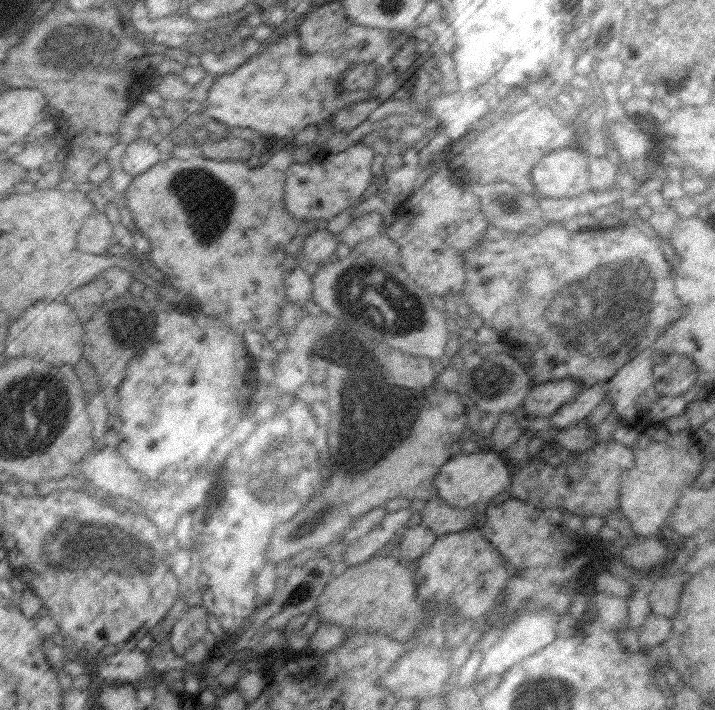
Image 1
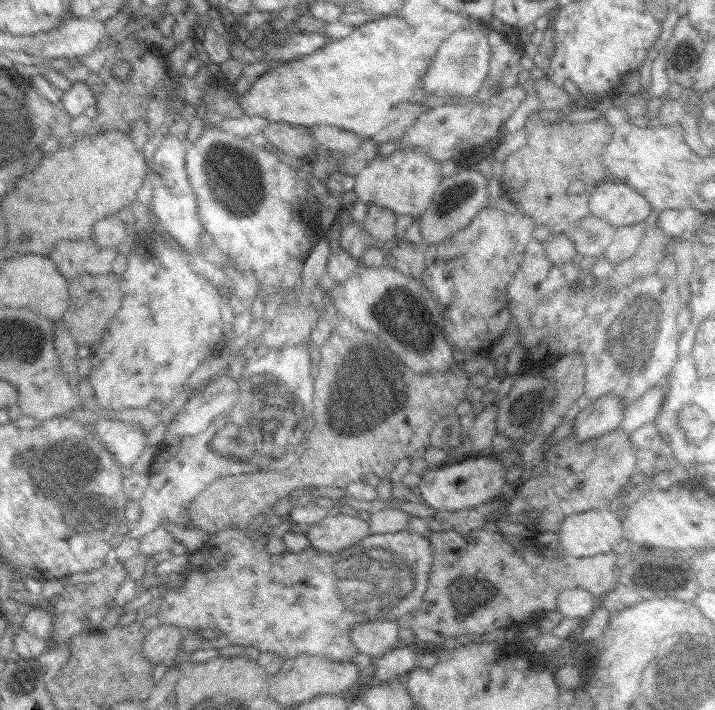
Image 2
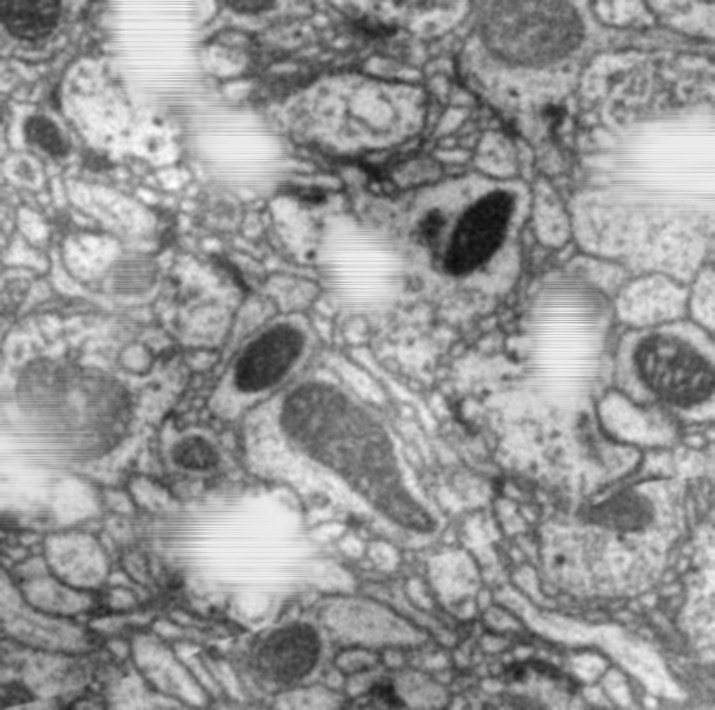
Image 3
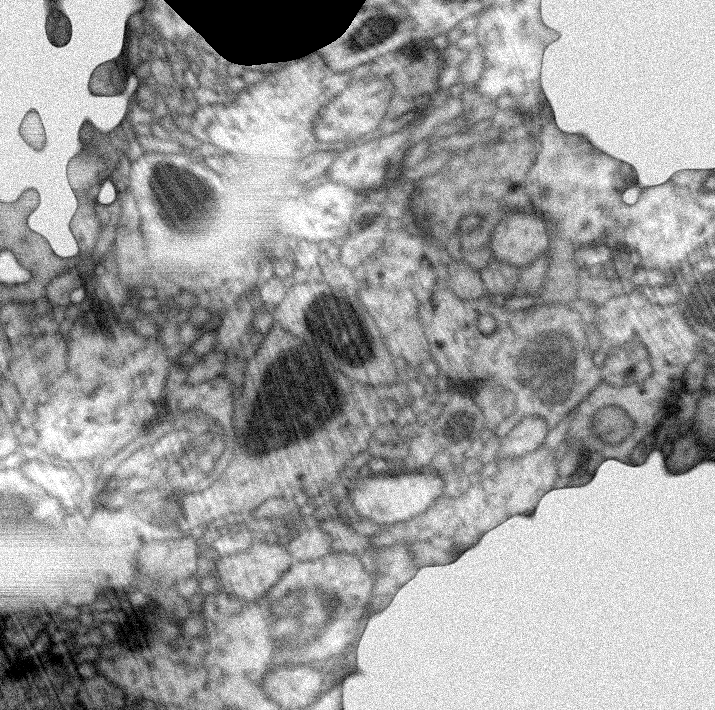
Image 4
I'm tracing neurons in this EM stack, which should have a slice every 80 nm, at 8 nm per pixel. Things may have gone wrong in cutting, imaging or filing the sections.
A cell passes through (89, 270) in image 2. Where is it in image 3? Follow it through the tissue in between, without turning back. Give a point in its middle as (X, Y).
(606, 277)

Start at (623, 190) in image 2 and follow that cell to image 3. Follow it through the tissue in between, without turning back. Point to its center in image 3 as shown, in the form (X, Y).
(88, 256)

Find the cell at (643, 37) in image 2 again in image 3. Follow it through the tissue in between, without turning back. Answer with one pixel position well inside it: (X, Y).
(125, 110)

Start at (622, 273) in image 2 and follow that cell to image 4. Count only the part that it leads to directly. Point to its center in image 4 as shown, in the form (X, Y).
(561, 289)

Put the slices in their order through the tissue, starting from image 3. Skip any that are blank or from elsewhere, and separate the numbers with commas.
3, 1, 4, 2

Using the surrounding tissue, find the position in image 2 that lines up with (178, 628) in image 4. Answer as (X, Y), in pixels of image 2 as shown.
(250, 555)

